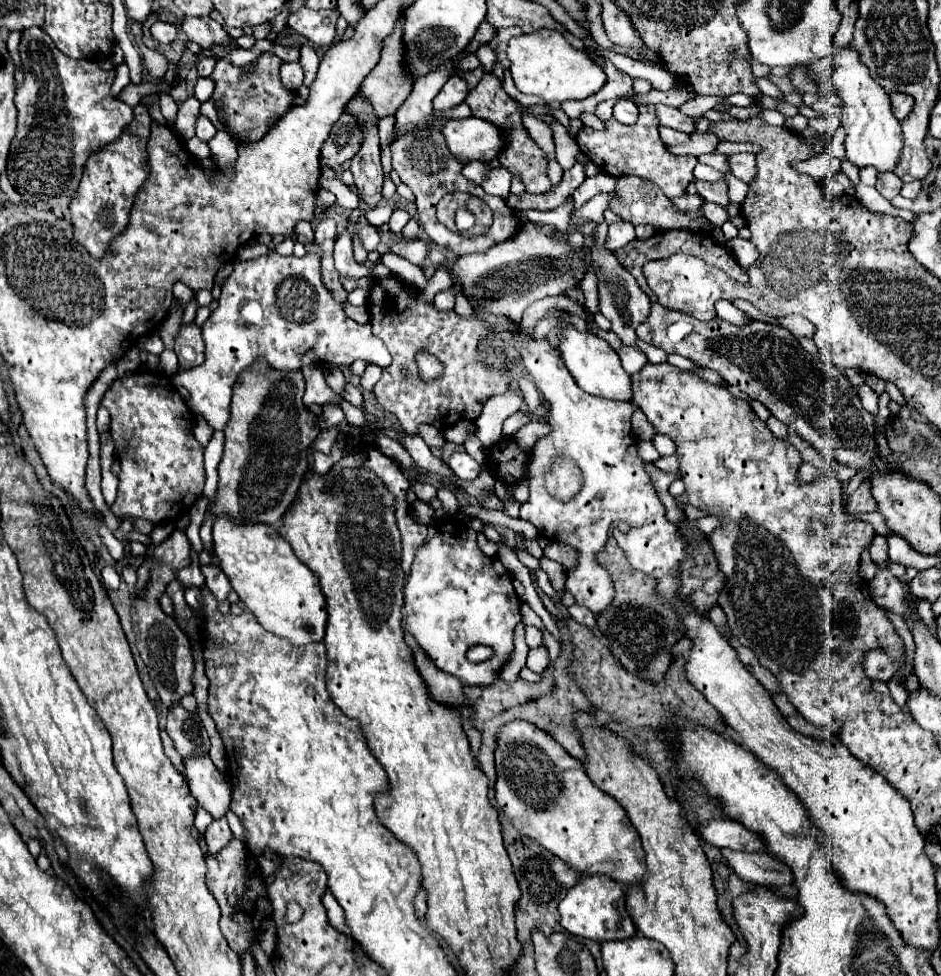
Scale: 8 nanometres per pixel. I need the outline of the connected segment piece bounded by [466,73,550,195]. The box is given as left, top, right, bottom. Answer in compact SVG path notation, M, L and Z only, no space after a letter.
M490 73L484 75L484 79L468 93L466 103L472 109L474 117L486 119L490 123L496 123L498 127L502 127L504 137L508 141L508 147L502 151L500 155L500 163L506 169L512 169L514 175L518 175L526 187L526 193L534 193L534 195L542 195L550 191L550 179L546 177L546 155L542 153L542 149L530 139L528 131L522 125L522 115L520 109L516 107L516 103L508 97L508 93L502 89L500 81Z

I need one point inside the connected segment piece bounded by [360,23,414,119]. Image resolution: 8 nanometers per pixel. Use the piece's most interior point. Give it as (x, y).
(386, 86)

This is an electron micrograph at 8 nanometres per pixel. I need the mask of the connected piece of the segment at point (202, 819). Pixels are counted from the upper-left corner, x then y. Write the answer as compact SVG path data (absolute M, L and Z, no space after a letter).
M198 807L198 809L196 809L196 821L194 821L194 827L198 829L198 833L204 835L206 827L210 827L210 823L212 823L212 817L210 817L202 807Z

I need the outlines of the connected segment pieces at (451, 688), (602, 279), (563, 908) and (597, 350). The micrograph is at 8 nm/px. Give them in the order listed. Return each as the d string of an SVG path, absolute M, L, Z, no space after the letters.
M414 647L414 659L420 669L420 675L426 679L426 685L434 693L434 699L438 699L442 703L450 703L456 709L460 709L460 703L464 703L464 699L466 699L464 685L456 677L436 669L434 663L426 657L426 653L418 647Z
M602 221L596 225L592 235L584 235L584 245L590 247L590 265L594 267L596 279L598 279L598 309L600 313L610 319L612 331L622 339L626 345L636 343L636 327L646 319L650 313L650 299L648 295L638 287L636 279L618 263L614 251L606 249L606 235L608 235L608 223Z
M584 875L562 899L560 907L560 925L578 937L592 941L608 941L608 939L628 939L636 935L636 927L626 911L624 889L614 883L614 879L606 879L606 875Z
M564 327L562 329L562 343L560 343L560 353L562 359L568 367L568 371L574 375L576 383L590 395L602 397L602 399L612 399L612 401L626 401L632 403L634 393L632 393L632 379L630 375L622 369L620 365L620 357L616 355L616 351L604 341L598 339L594 335L580 333L574 327Z

